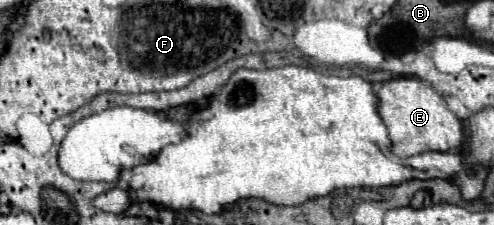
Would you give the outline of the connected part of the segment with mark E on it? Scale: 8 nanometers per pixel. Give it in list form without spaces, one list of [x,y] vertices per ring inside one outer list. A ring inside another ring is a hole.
[[[392,78],[380,86],[378,114],[388,128],[392,152],[396,156],[414,156],[422,152],[448,152],[464,144],[462,120],[446,108],[444,98],[418,78]]]

